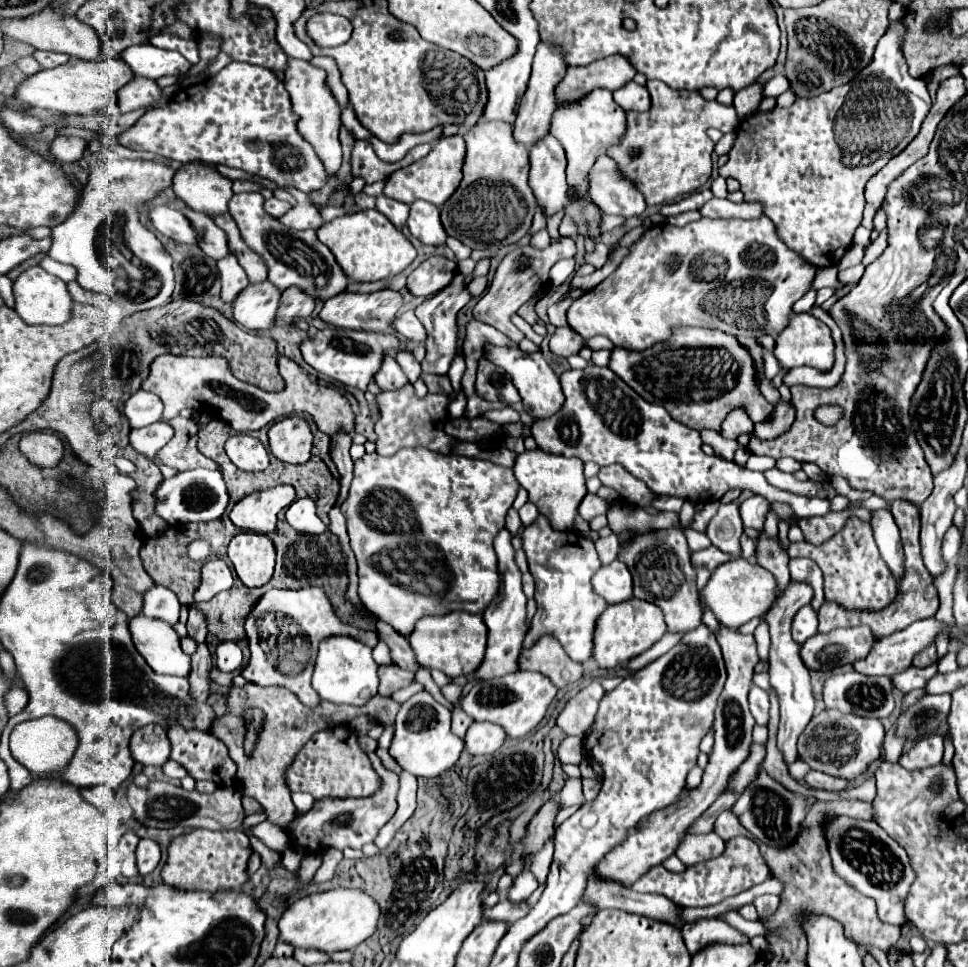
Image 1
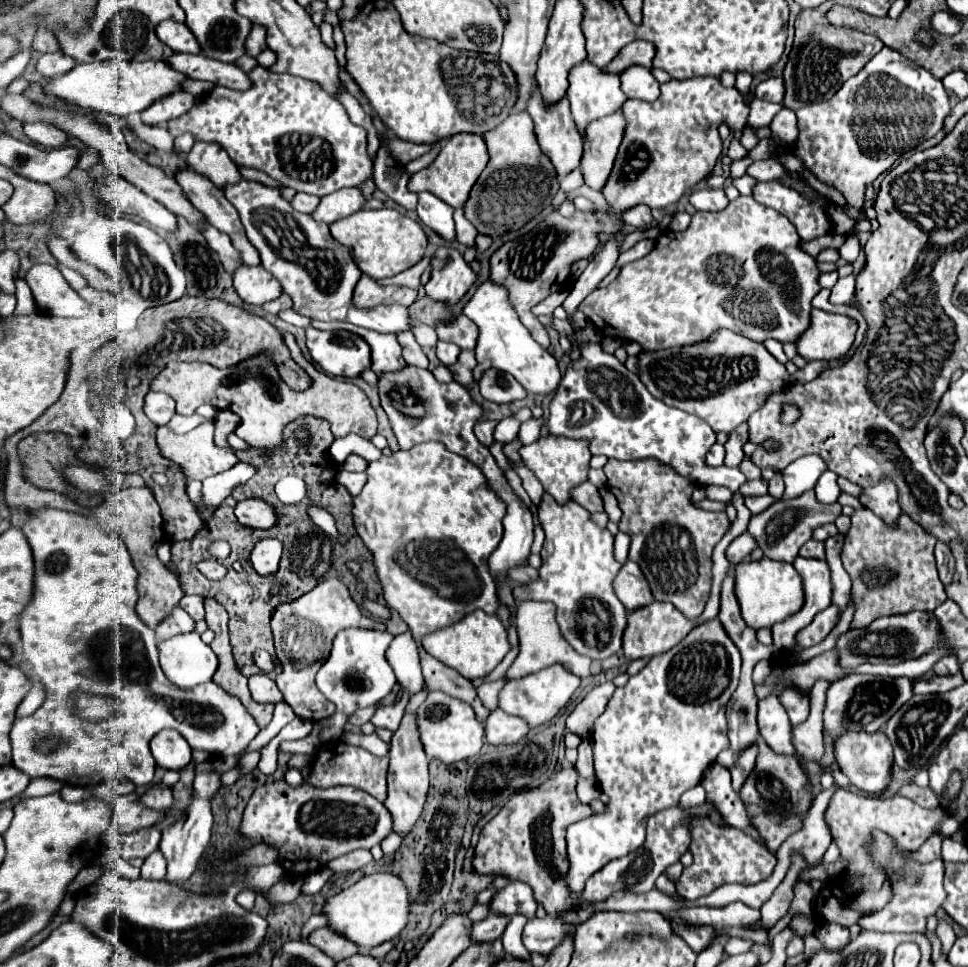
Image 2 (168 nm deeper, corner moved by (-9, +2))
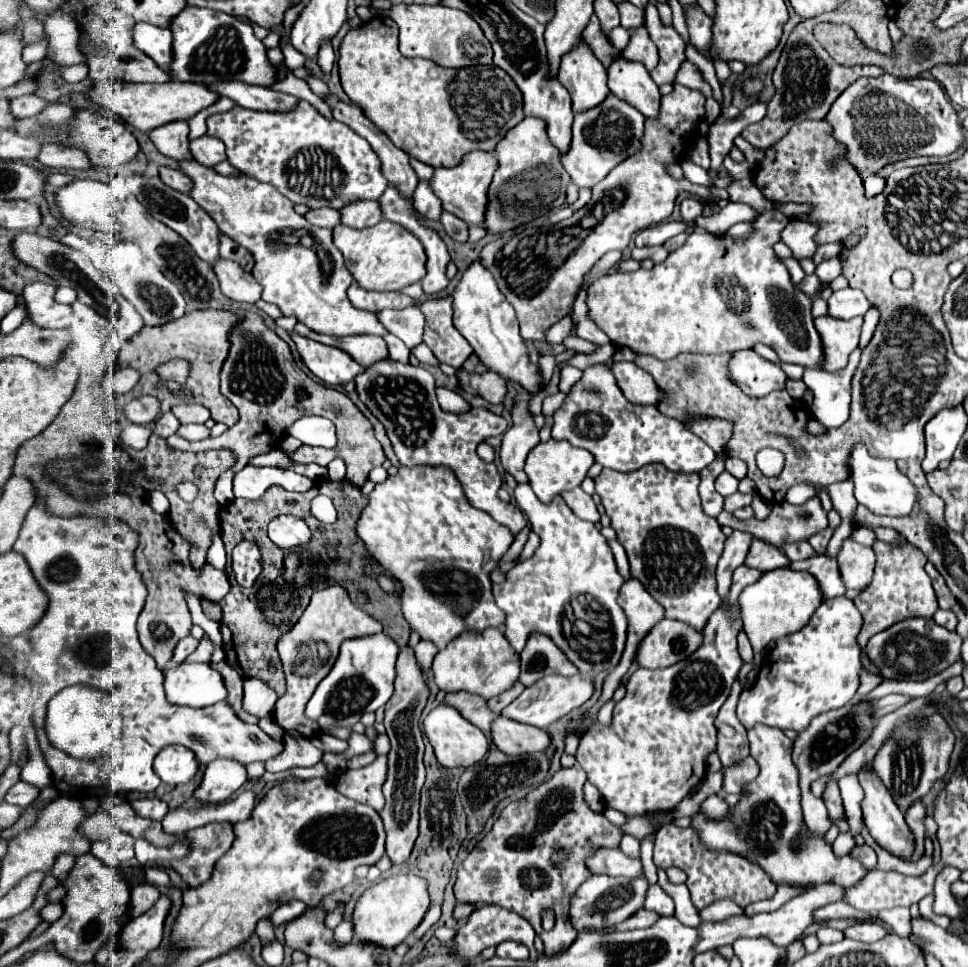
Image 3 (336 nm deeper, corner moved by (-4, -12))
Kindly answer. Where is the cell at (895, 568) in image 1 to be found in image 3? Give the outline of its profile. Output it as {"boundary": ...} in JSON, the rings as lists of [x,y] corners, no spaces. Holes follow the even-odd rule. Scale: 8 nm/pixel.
{"boundary":[[[858,444],[852,450],[850,468],[852,468],[852,480],[854,480],[854,496],[856,496],[858,504],[866,506],[872,514],[878,514],[878,516],[910,514],[912,504],[916,500],[916,488],[904,474],[900,474],[900,470],[896,468],[896,462],[876,460],[866,452],[866,448],[862,444]]]}

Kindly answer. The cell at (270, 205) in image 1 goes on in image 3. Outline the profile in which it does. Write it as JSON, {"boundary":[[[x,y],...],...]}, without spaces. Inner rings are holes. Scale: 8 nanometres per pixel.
{"boundary":[[[328,207],[308,210],[304,218],[306,218],[310,224],[322,226],[322,228],[334,228],[334,226],[340,222],[338,210]]]}

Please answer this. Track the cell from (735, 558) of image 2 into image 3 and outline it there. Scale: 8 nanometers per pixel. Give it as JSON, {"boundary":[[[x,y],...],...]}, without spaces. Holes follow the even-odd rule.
{"boundary":[[[754,540],[750,544],[750,554],[746,556],[746,566],[754,566],[760,572],[768,572],[774,568],[784,568],[790,564],[790,560],[784,556],[782,550],[762,542],[762,540]]]}

